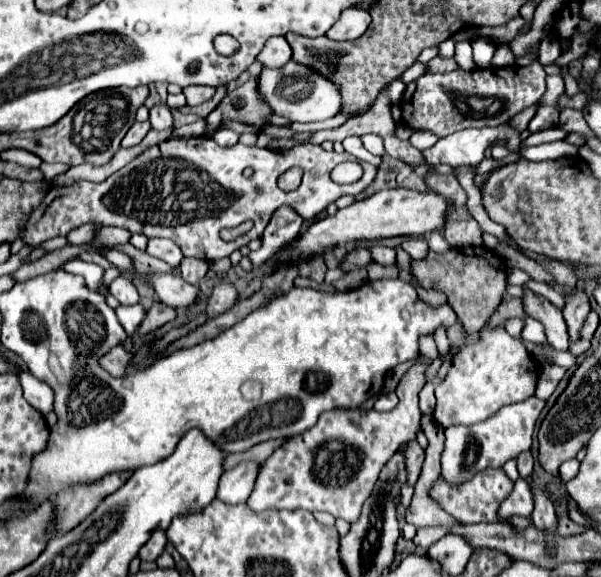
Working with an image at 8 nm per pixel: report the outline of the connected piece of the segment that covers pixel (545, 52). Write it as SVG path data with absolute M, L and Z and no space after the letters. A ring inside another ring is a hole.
M550 35L542 39L540 43L540 63L542 65L548 65L548 63L554 63L554 59L562 53L560 49L560 43L556 39L552 39Z

